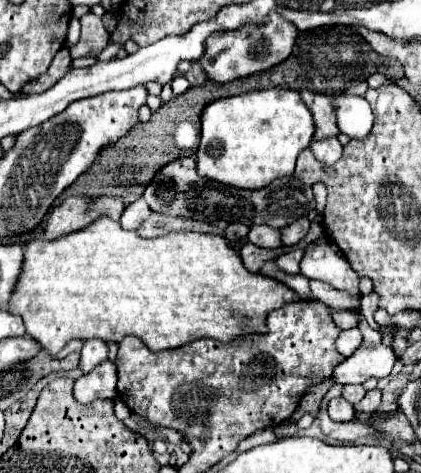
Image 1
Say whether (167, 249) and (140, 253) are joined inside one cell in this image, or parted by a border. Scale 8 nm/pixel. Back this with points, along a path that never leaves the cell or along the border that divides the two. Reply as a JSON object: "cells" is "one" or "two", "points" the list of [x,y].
{"cells":"one","points":[[154,249]]}

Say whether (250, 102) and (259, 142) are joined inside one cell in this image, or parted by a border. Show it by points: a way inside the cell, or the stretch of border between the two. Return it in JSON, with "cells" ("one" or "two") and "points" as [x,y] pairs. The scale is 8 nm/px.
{"cells":"one","points":[[246,125]]}

